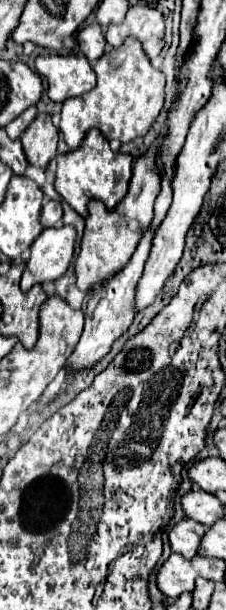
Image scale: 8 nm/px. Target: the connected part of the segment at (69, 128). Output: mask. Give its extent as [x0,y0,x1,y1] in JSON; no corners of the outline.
[59,38,165,150]

